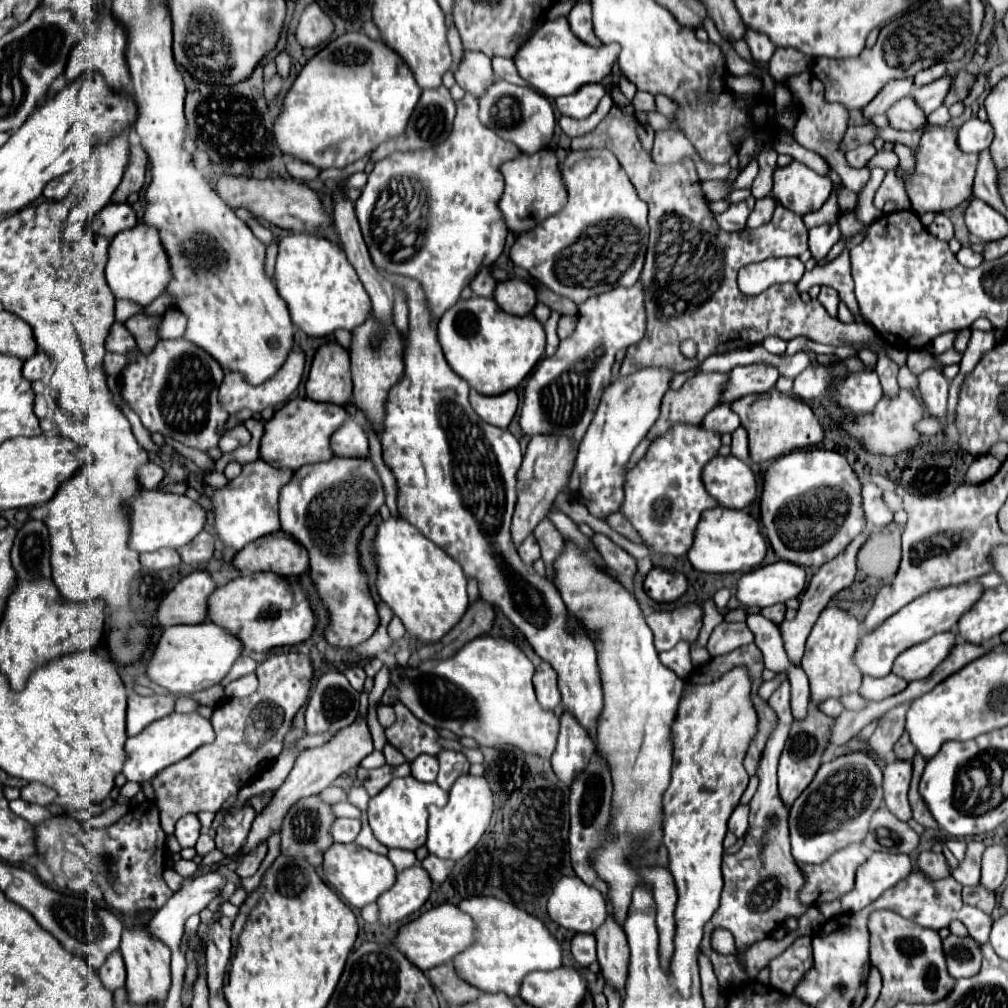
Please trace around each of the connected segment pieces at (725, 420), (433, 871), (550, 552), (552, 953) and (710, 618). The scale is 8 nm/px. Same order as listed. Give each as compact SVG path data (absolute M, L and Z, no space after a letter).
M722 404L722 406L716 406L714 410L710 410L704 416L700 426L710 428L710 430L714 430L718 434L726 434L726 432L732 434L740 426L740 420L738 420L738 416L734 412L730 412L728 404Z
M428 854L426 860L422 862L422 866L428 870L428 874L430 874L430 878L434 880L434 884L440 884L440 882L444 882L446 876L452 872L454 860L442 860L442 858L438 858L438 856Z
M544 518L536 528L534 528L534 538L536 542L540 544L542 548L542 560L546 562L546 568L548 568L548 580L552 580L552 562L554 558L562 552L564 548L564 540L562 540L562 534L556 530L556 526Z
M468 898L458 904L474 920L474 944L454 956L456 974L480 992L506 992L518 996L522 978L534 970L556 970L562 966L562 950L546 926L528 912L498 898Z
M712 599L704 601L702 608L703 625L697 638L697 644L705 647L714 628L724 621L724 616L716 609Z

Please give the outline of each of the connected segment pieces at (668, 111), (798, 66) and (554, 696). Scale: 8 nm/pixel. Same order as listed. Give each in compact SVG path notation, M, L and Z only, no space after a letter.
M657 95L655 97L656 107L658 112L661 114L670 117L676 110L678 109L678 106L676 106L675 102L672 102L670 98L664 95Z
M778 48L772 58L770 58L770 74L778 80L784 82L786 76L798 74L798 72L806 72L810 70L812 58L802 54L800 50L794 48Z
M542 662L534 674L534 688L536 688L538 702L546 710L556 710L560 706L560 692L556 682L558 682L556 670L548 662Z

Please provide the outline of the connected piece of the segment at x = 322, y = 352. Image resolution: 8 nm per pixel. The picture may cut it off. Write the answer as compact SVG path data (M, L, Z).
M338 342L318 348L306 380L306 398L346 406L352 398L350 354Z

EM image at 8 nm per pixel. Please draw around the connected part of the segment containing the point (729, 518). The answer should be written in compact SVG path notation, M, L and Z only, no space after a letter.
M724 506L702 512L698 528L694 532L694 544L688 550L690 564L700 572L750 572L760 566L766 556L766 542L760 534L758 522L746 510L730 510Z

